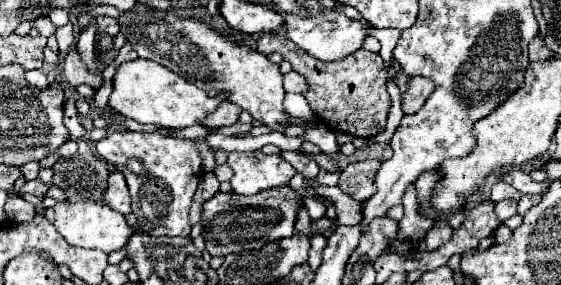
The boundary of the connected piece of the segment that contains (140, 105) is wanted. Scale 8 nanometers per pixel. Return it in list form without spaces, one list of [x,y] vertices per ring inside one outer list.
[[[135,59],[121,63],[113,77],[113,93],[109,97],[109,107],[123,117],[135,119],[139,123],[151,123],[157,127],[185,129],[201,123],[207,113],[217,109],[225,97],[209,97],[203,89],[185,81],[177,73],[157,65],[149,59]]]

